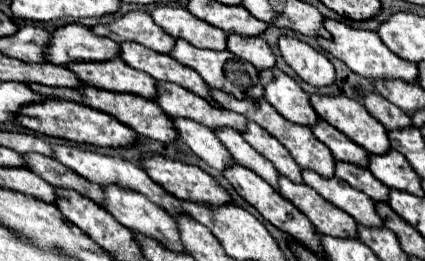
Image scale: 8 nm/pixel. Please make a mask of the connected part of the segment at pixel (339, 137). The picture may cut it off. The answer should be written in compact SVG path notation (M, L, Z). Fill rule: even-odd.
M320 120L316 126L312 126L312 132L316 134L316 138L320 142L324 142L330 148L332 156L338 162L350 162L350 164L368 168L368 152L364 148L360 148L358 144L354 144L352 140L348 140L342 132L332 128L324 120Z

